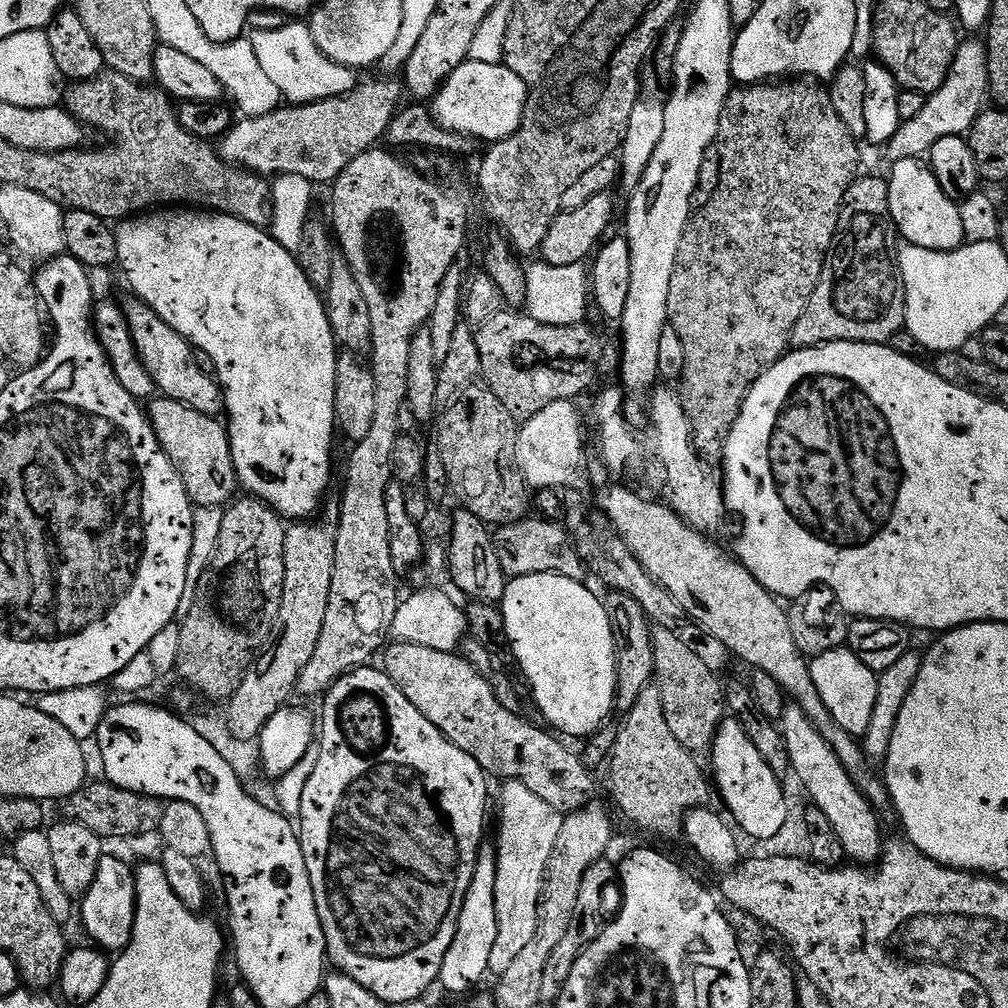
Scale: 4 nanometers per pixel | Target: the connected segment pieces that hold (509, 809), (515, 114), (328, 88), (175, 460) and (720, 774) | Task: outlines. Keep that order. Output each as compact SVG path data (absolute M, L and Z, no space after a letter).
M517 780L503 781L504 789L500 792L500 825L496 828L496 861L498 874L494 882L494 906L498 916L498 938L494 942L494 951L490 953L489 973L499 974L506 971L514 962L514 958L526 950L530 938L534 938L534 930L538 926L538 906L540 892L544 889L544 873L548 871L550 854L554 850L554 842L558 838L558 830L562 830L564 816L554 806L549 806L534 794L534 790L526 790L522 782Z
M469 58L436 91L430 101L430 115L446 130L471 136L477 142L495 142L510 138L518 130L527 101L528 87L514 70L502 62L491 64Z
M284 22L281 28L269 32L251 33L250 39L264 73L278 86L281 97L289 105L313 104L326 98L346 94L358 83L357 73L351 68L335 64L318 50L311 27L304 22Z
M167 398L153 399L147 405L146 415L152 421L160 449L178 470L193 505L223 509L238 492L227 427L217 417L198 414L198 410L190 410L190 406Z
M726 718L716 729L710 753L711 764L710 776L714 781L715 791L716 788L720 791L720 796L728 807L727 815L735 823L740 824L749 835L760 839L771 838L782 829L787 812L780 789L780 778L775 776L765 759L758 754L757 747L747 737L746 730L738 719Z

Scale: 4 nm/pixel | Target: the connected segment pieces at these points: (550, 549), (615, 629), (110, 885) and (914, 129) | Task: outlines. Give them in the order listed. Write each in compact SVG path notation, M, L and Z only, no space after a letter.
M525 518L513 524L497 527L492 541L494 550L498 554L498 566L502 566L505 577L558 572L571 580L585 579L585 562L576 548L575 540L563 523L541 518Z
M609 591L603 597L606 618L610 618L610 630L614 634L614 650L616 651L616 707L617 713L623 714L634 706L638 694L653 683L654 646L652 645L653 625L647 614L630 598L630 594Z
M105 854L98 862L98 874L94 874L94 886L78 904L78 920L84 923L88 936L97 949L108 954L119 954L134 934L136 917L136 874L133 865L119 860L112 854Z
M983 39L968 40L965 44L964 41L957 43L954 62L946 74L946 82L942 82L938 91L925 99L922 114L903 121L898 134L894 134L892 141L886 145L889 161L924 158L934 142L951 136L964 136L972 129L980 113L985 111L988 99L988 59Z

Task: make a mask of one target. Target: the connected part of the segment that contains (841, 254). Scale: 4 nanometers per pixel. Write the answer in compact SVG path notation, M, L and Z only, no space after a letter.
M861 175L846 190L836 237L824 258L823 278L792 331L791 343L796 348L830 342L888 344L891 336L905 327L904 286L893 249L888 249L888 231L893 228L887 179Z

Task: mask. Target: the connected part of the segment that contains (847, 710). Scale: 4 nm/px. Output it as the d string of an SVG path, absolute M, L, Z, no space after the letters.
M847 647L835 648L821 656L813 656L810 660L814 686L818 688L818 694L822 696L822 702L826 710L830 712L830 718L842 730L846 730L851 736L863 738L866 734L866 726L870 724L870 717L874 714L874 702L878 699L877 673L870 670L870 666L862 663Z

